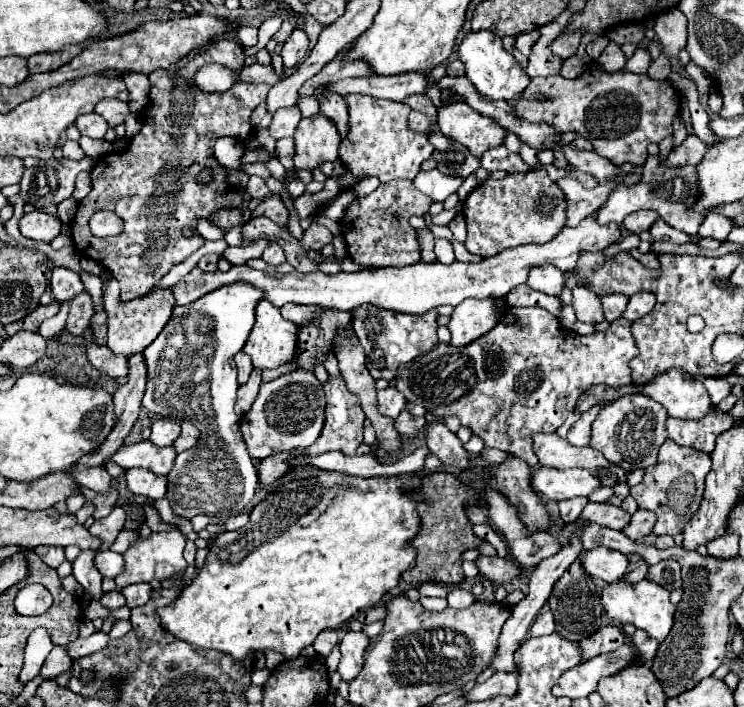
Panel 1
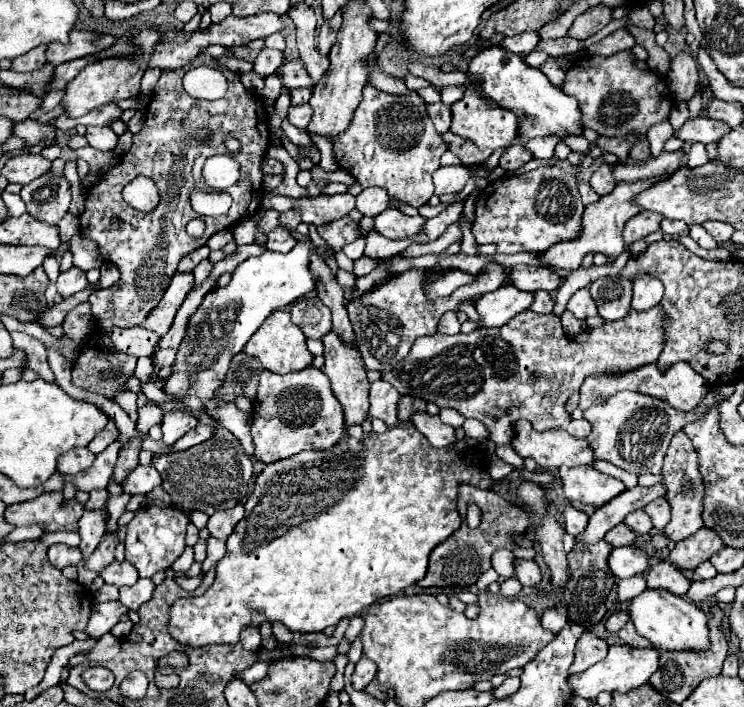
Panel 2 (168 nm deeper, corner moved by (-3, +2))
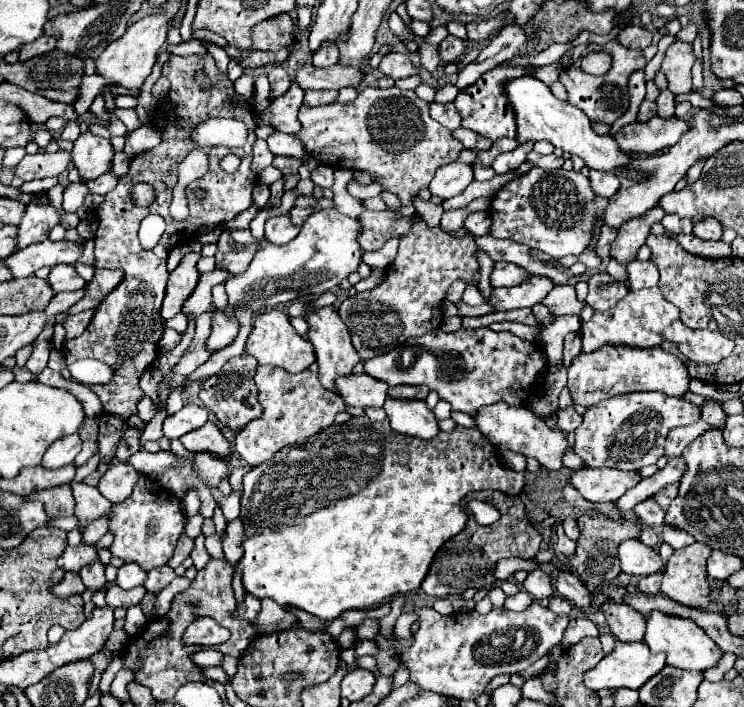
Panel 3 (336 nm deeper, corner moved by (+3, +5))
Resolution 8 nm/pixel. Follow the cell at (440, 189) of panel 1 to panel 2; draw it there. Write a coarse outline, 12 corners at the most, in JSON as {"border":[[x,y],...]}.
{"border":[[441,166],[433,172],[435,194],[461,192],[467,166]]}

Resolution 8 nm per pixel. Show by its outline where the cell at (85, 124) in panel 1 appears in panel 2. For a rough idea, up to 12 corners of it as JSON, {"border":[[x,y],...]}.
{"border":[[87,126],[89,146],[113,150],[117,134],[109,126]]}

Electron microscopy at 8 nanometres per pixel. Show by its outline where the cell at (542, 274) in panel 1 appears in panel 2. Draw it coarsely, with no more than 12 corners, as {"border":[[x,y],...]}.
{"border":[[519,264],[513,286],[525,292],[555,292],[561,276],[549,268]]}

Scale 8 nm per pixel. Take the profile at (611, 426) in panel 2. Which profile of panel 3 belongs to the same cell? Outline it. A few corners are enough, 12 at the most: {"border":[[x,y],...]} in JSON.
{"border":[[665,393],[587,409],[575,431],[585,467],[639,471],[665,437],[701,419]]}

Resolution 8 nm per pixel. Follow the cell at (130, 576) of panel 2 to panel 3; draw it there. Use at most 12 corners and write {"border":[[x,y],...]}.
{"border":[[135,563],[119,567],[117,585],[143,585],[147,573]]}

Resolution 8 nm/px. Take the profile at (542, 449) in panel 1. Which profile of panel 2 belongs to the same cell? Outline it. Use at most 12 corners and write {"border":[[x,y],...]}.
{"border":[[515,424],[513,450],[545,470],[593,464],[587,440]]}

